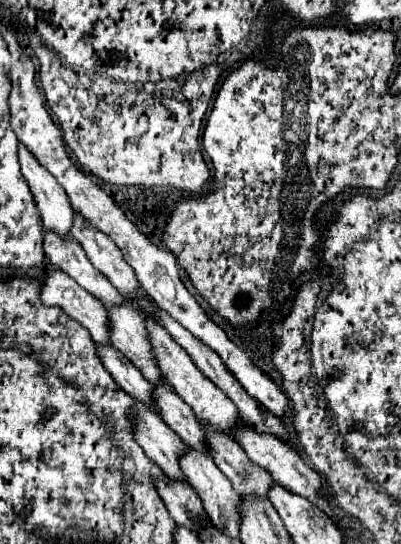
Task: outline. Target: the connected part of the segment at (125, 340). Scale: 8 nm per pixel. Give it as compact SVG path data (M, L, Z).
M113 306L109 308L109 320L113 346L123 352L151 384L165 380L161 376L161 368L157 368L153 346L149 344L149 330L145 328L143 318L137 316L131 306Z

